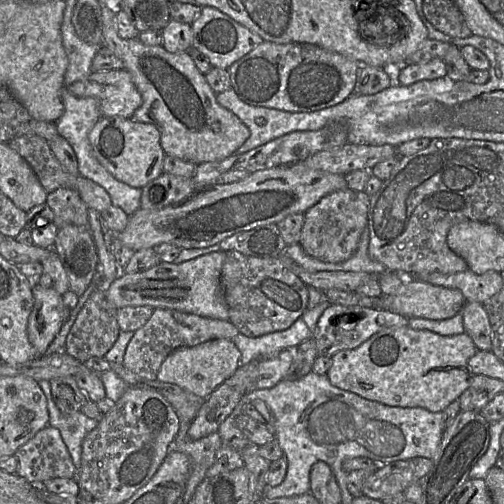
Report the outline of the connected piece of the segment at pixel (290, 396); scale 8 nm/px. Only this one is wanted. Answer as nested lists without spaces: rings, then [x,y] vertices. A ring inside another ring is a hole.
[[[311,371],[306,376],[297,379],[292,380],[289,378],[285,378],[278,382],[274,387],[267,388],[267,389],[258,389],[254,390],[252,392],[249,392],[244,400],[243,404],[254,400],[254,399],[261,399],[263,400],[267,406],[269,407],[271,411],[271,420],[270,420],[270,429],[274,435],[274,438],[277,439],[281,449],[283,450],[283,455],[287,459],[287,472],[286,476],[281,484],[274,487],[265,486],[263,495],[266,498],[269,499],[275,499],[275,498],[286,498],[286,497],[293,497],[293,496],[299,496],[305,493],[310,492],[310,470],[313,464],[315,464],[317,461],[322,461],[327,463],[340,488],[347,488],[347,473],[342,468],[342,463],[344,460],[348,458],[357,458],[357,457],[365,457],[369,458],[372,461],[374,461],[376,464],[388,464],[394,461],[398,460],[412,460],[416,457],[424,457],[432,459],[435,457],[439,445],[441,443],[442,435],[444,432],[444,413],[443,412],[430,412],[424,408],[421,407],[413,407],[413,408],[402,408],[402,407],[396,407],[396,406],[388,406],[376,401],[365,399],[353,392],[342,390],[338,387],[333,386],[328,377],[326,375],[320,375],[315,373],[314,371]]]

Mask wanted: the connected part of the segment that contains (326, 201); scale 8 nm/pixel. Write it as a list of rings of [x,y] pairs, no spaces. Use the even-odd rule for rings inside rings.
[[[338,190],[321,198],[304,213],[304,224],[298,245],[303,251],[324,262],[340,263],[357,250],[367,226],[370,197],[363,191]]]

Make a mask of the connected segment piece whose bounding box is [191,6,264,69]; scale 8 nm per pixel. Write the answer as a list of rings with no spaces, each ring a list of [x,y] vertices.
[[[202,7],[200,16],[191,24],[192,48],[202,53],[214,68],[228,69],[264,40],[213,7]]]

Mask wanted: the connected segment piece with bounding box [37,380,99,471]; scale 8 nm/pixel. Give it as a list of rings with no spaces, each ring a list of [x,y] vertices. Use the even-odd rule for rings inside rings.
[[[48,380],[37,381],[47,399],[49,425],[60,431],[61,437],[67,446],[73,464],[79,471],[81,467],[82,444],[86,435],[94,430],[99,421],[87,417],[78,411],[70,415],[62,414],[53,401],[51,385]]]

